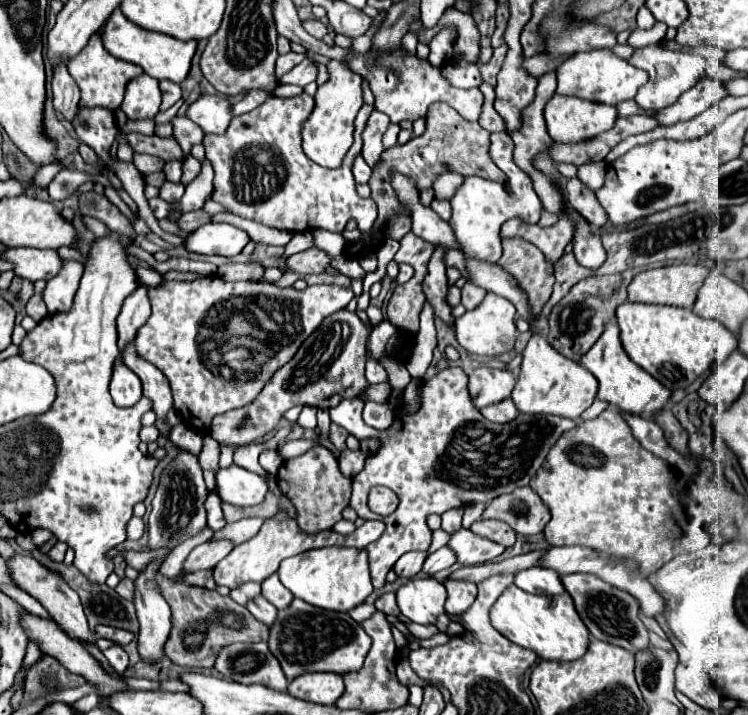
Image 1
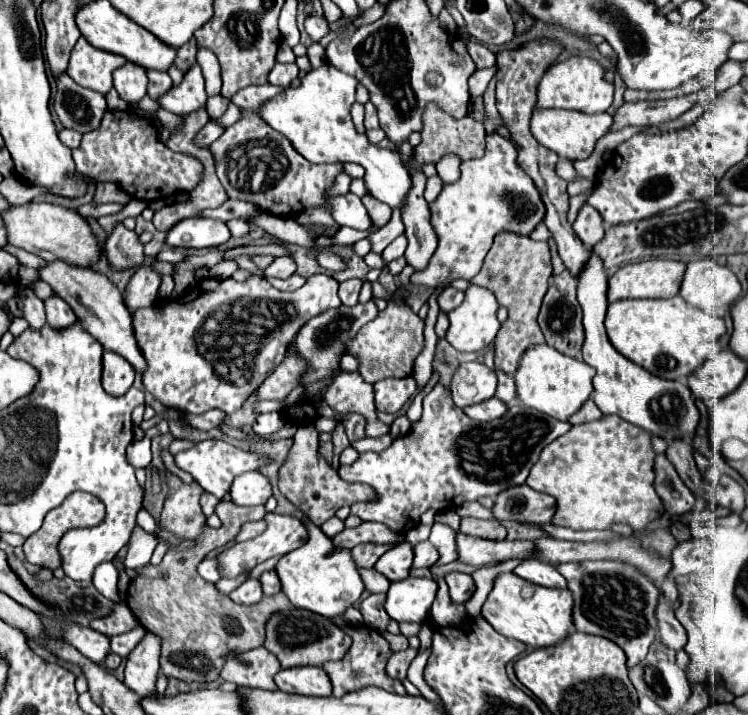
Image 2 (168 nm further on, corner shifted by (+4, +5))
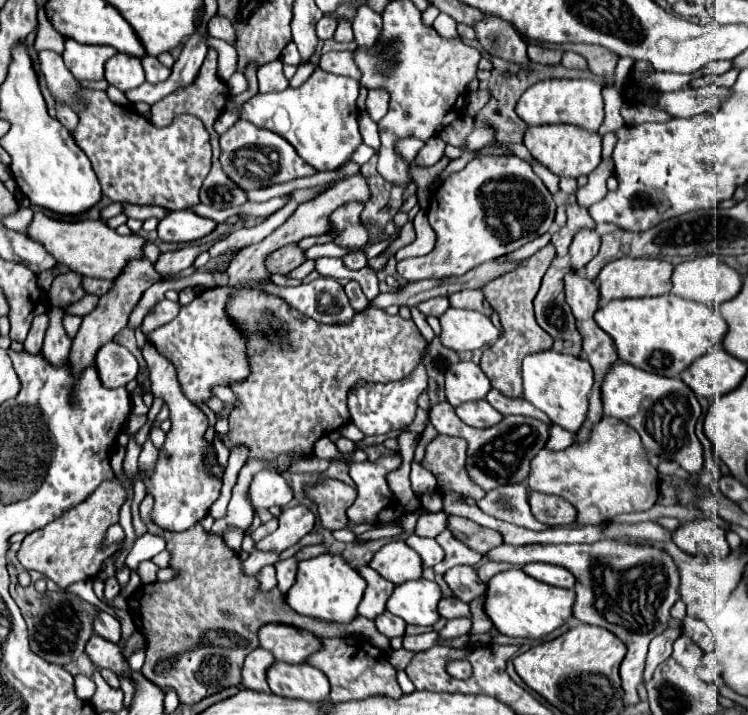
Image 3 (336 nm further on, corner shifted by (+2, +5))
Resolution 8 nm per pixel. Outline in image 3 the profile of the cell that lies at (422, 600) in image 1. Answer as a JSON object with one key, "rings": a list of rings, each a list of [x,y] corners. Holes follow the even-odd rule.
{"rings":[[[413,580],[405,582],[401,586],[395,586],[387,610],[399,618],[403,618],[407,624],[421,624],[421,626],[433,626],[441,616],[437,612],[437,604],[441,600],[441,588],[439,584],[431,580]]]}

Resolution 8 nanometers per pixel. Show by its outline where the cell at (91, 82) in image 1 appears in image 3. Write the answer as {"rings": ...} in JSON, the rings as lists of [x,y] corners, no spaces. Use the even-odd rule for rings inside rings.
{"rings":[[[69,38],[65,40],[63,60],[75,78],[101,80],[103,66],[111,54],[117,54],[117,50],[111,46],[87,46]]]}

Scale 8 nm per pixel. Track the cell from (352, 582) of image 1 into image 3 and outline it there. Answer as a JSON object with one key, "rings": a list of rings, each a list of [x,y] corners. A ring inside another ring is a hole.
{"rings":[[[323,554],[299,562],[297,582],[291,586],[285,598],[287,604],[303,616],[335,624],[349,624],[351,620],[357,618],[357,606],[363,598],[363,590],[365,590],[365,580],[357,574],[357,570],[347,566],[347,562],[341,556]]]}

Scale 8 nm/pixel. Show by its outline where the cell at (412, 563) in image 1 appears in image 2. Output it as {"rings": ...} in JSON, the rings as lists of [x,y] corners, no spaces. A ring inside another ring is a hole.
{"rings":[[[409,542],[397,544],[397,548],[391,548],[381,556],[381,560],[375,564],[375,570],[387,576],[391,582],[405,580],[409,576],[409,568],[413,564],[413,546]]]}

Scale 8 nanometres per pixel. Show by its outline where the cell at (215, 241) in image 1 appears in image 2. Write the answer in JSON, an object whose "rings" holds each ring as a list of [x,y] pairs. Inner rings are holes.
{"rings":[[[193,216],[177,222],[167,236],[171,248],[215,248],[225,244],[231,232],[221,220]]]}

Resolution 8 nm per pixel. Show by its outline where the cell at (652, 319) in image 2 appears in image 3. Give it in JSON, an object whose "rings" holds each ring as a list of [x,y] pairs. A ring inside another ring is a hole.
{"rings":[[[673,294],[613,300],[595,312],[595,322],[613,338],[623,362],[669,378],[679,378],[695,358],[711,350],[713,344],[721,345],[728,329],[720,306],[711,308]]]}

